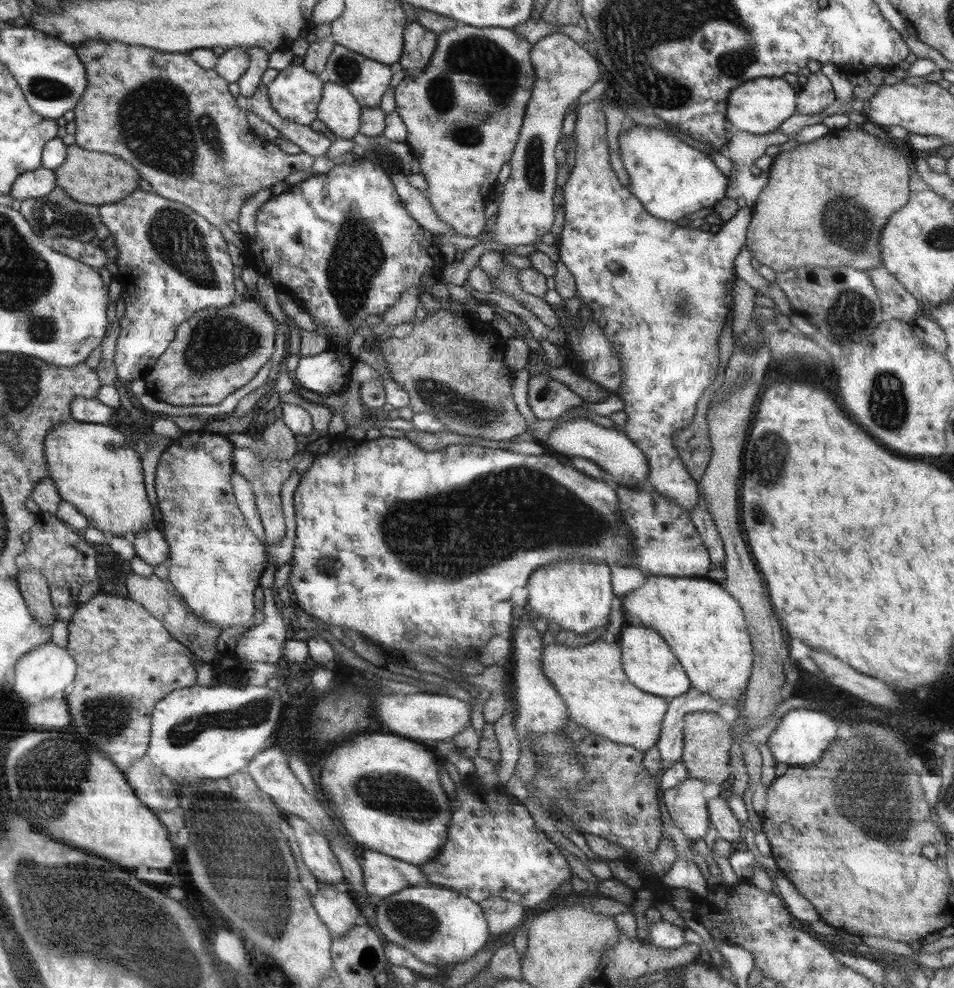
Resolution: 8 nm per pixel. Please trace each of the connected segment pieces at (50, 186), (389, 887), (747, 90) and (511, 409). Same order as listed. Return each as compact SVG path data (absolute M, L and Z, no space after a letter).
M41 167L36 171L29 171L20 176L14 184L12 195L19 200L43 198L56 188L56 174L54 170Z
M364 849L362 869L364 869L364 887L369 895L384 898L404 888L428 884L422 869L397 857Z
M763 77L736 86L728 96L727 116L735 131L766 135L780 128L796 112L796 90L782 77Z
M438 308L426 315L421 324L414 324L412 332L403 338L386 335L382 355L388 363L392 380L410 396L414 413L427 413L442 421L446 431L462 436L474 436L484 440L510 440L526 432L526 418L516 410L512 400L512 386L508 382L508 366L500 360L502 345L508 339L502 337L491 321L481 321L467 315L462 309Z

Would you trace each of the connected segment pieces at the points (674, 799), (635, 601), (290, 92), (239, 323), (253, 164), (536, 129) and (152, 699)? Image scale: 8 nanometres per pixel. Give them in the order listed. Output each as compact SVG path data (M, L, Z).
M686 778L678 786L664 790L664 807L674 824L690 840L700 840L710 828L710 819L704 797L706 783L698 778Z
M647 576L644 584L620 596L622 610L632 622L655 629L671 646L680 664L690 677L691 687L735 708L746 695L753 666L753 647L748 635L748 624L742 614L743 607L718 583L708 578Z
M290 64L267 85L270 104L291 123L310 125L318 118L325 81L302 64Z
M258 298L256 300L239 299L237 304L230 304L230 306L224 308L210 307L202 311L196 311L190 319L180 323L178 331L175 333L175 340L172 340L165 353L159 356L154 368L143 378L146 381L146 394L152 394L156 400L167 402L172 406L214 406L214 404L220 404L226 396L232 394L238 388L246 386L258 374L260 368L270 360L272 354L274 354L274 338L276 338L276 328L278 326L276 319L272 317Z
M90 40L82 46L74 46L76 52L79 53L80 60L87 69L88 87L84 95L76 104L74 110L74 125L76 125L76 146L87 149L91 152L100 152L110 156L124 159L128 164L135 166L141 177L150 183L152 192L163 196L163 198L184 204L190 209L194 209L200 216L211 221L216 228L224 233L228 242L235 244L240 249L244 248L244 236L241 232L235 232L228 227L228 222L236 221L240 214L240 206L244 196L248 194L256 194L259 190L266 189L268 186L274 186L278 182L284 181L288 174L298 172L298 170L313 169L315 158L310 154L302 152L301 154L286 154L282 150L276 150L275 146L266 140L260 139L256 133L250 128L247 121L247 112L238 107L236 97L230 93L229 81L221 77L214 69L207 69L200 65L197 61L192 60L188 53L184 52L160 52L156 48L148 48L148 46L132 46L132 44L124 44L124 42L102 42L102 40Z
M550 34L538 40L532 46L531 60L536 70L535 86L531 89L524 126L512 156L512 174L499 196L498 214L492 224L492 240L506 246L504 250L519 244L533 245L550 235L556 216L552 196L558 176L554 148L562 136L562 118L566 108L600 78L596 58L568 34Z
M106 593L95 595L74 611L68 631L67 652L77 664L75 679L65 697L72 722L84 740L104 752L104 756L108 756L126 773L132 762L147 759L148 744L151 744L151 715L156 704L174 691L197 685L194 663L197 656L172 637L163 622L151 616L143 605L130 598Z

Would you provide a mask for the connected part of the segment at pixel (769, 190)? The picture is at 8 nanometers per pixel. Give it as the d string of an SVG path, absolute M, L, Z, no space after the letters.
M844 127L839 130L831 130L831 132L812 142L802 142L799 146L789 152L776 153L769 169L770 177L768 183L756 200L755 206L752 208L750 225L746 236L746 244L754 258L759 261L759 264L766 264L775 272L786 272L790 269L801 268L803 266L813 266L819 268L833 268L835 266L849 266L850 268L868 271L874 268L879 268L882 264L882 257L880 257L880 234L884 231L884 226L888 223L895 212L900 211L906 207L911 199L910 189L910 164L908 160L898 154L900 150L900 142L896 146L897 150L886 146L878 136L868 134L868 131L862 130L858 127Z

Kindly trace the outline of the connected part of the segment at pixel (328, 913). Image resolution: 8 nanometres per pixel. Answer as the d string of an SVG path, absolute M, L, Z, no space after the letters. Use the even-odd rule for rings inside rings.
M318 884L318 891L312 894L312 898L316 911L335 936L342 936L356 926L360 912L354 900L346 892L338 890L338 884Z

